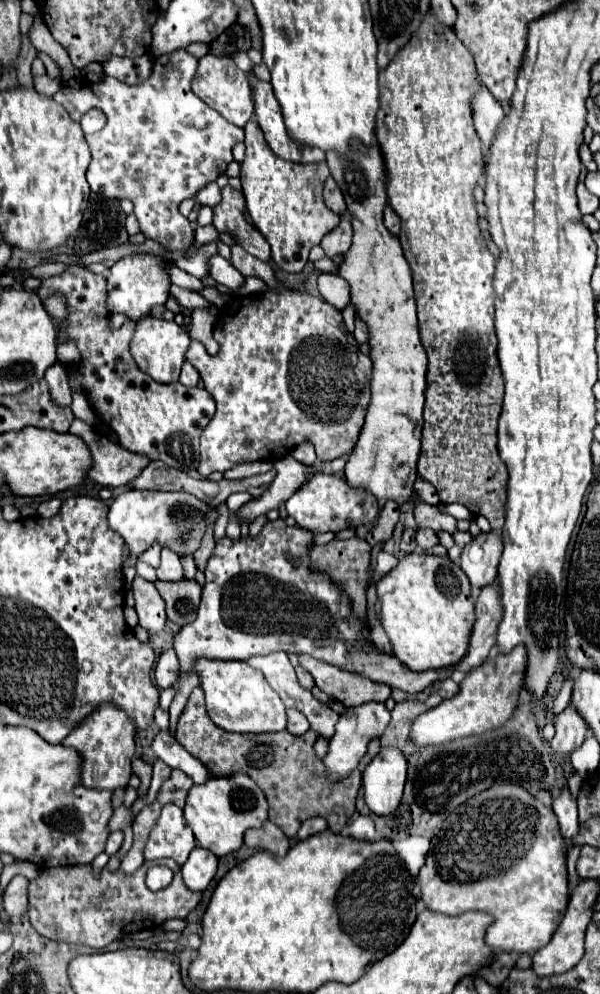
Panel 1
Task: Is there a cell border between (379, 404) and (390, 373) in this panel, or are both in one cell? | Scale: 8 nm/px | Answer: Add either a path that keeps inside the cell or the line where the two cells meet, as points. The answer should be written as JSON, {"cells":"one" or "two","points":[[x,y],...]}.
{"cells":"one","points":[[387,389]]}

